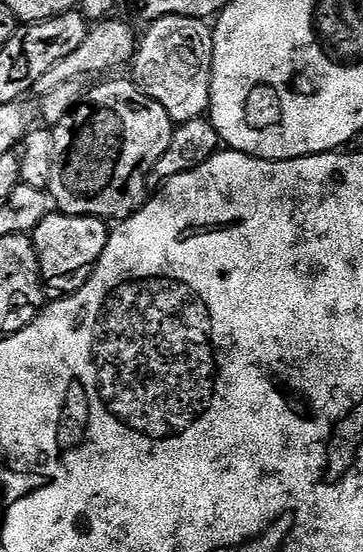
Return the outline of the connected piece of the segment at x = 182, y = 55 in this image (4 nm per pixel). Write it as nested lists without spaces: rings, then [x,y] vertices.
[[[165,16],[149,25],[146,36],[138,41],[138,51],[132,61],[132,79],[140,91],[148,94],[174,119],[175,125],[197,116],[206,116],[210,106],[212,86],[212,54],[214,34],[204,20]]]

